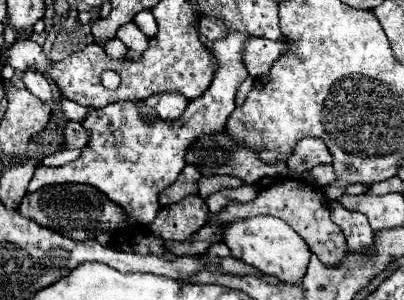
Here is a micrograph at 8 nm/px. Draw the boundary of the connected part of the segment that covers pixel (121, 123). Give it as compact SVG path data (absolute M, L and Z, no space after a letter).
M228 31L226 37L212 41L208 49L218 65L214 81L208 91L198 99L192 99L184 115L172 123L156 119L156 111L148 111L148 107L142 103L132 101L92 109L92 115L82 121L82 125L90 131L90 141L88 147L82 149L80 159L62 167L38 165L28 191L56 183L84 183L100 189L110 201L134 215L142 225L148 225L160 209L160 191L172 185L186 165L184 151L188 149L188 143L204 133L222 131L230 113L234 111L236 91L248 77L248 69L244 65L244 45L250 37L252 35L244 31Z

